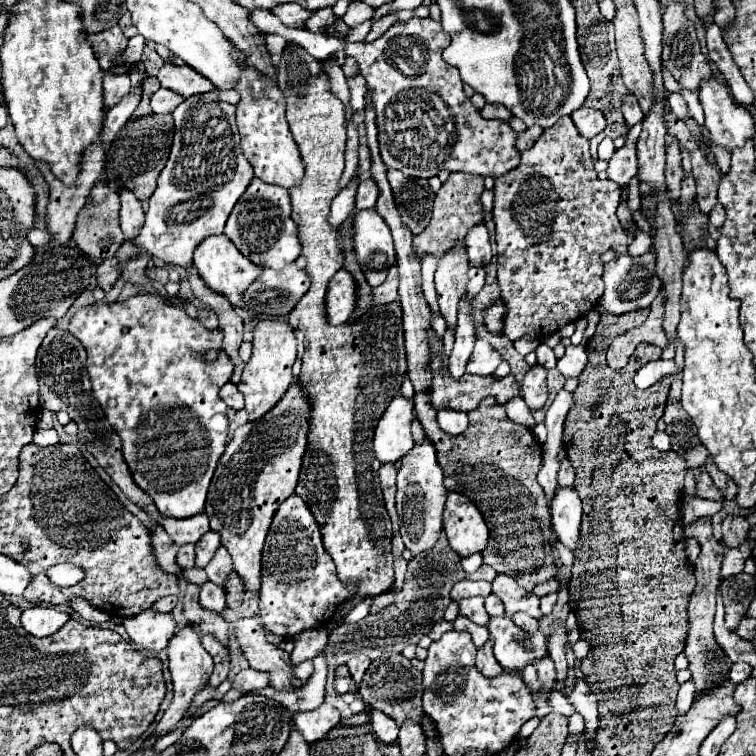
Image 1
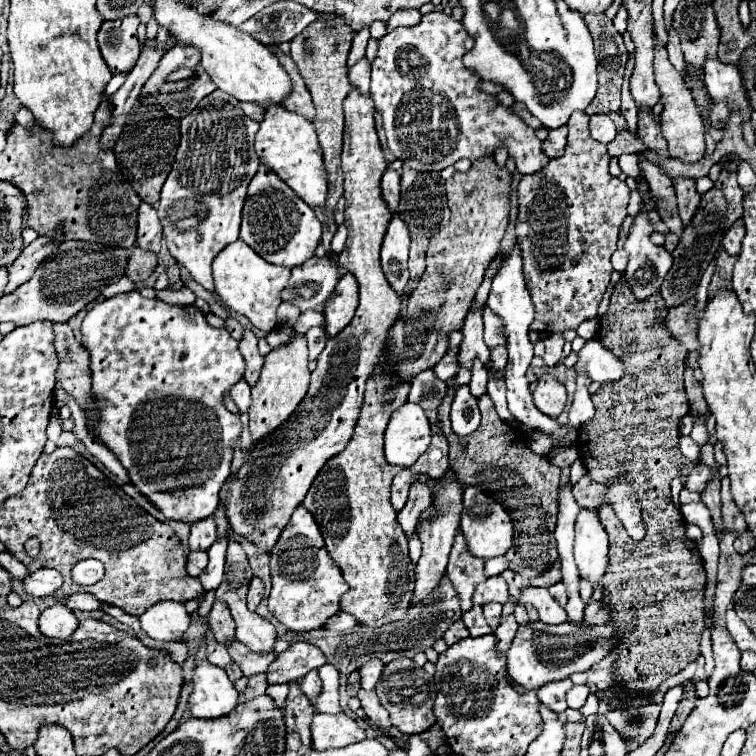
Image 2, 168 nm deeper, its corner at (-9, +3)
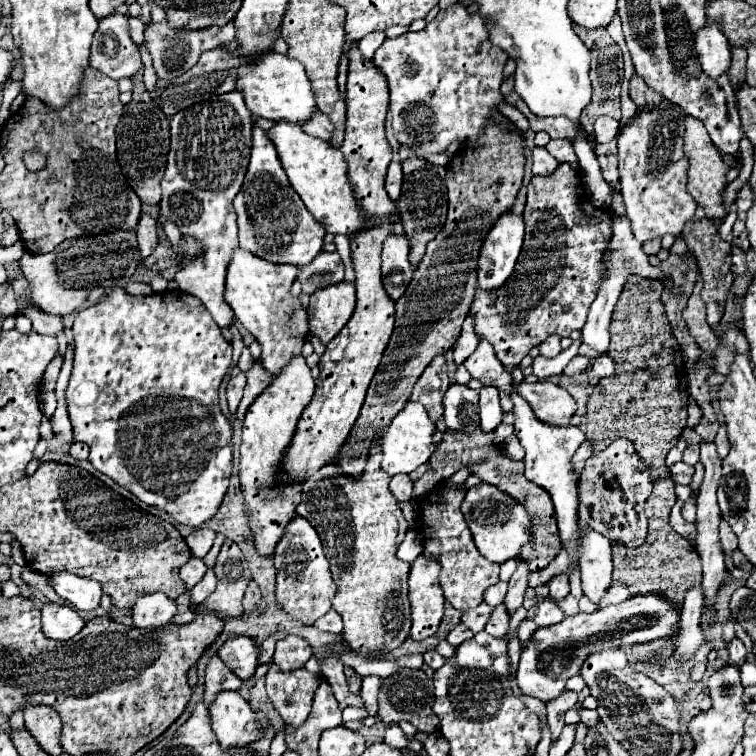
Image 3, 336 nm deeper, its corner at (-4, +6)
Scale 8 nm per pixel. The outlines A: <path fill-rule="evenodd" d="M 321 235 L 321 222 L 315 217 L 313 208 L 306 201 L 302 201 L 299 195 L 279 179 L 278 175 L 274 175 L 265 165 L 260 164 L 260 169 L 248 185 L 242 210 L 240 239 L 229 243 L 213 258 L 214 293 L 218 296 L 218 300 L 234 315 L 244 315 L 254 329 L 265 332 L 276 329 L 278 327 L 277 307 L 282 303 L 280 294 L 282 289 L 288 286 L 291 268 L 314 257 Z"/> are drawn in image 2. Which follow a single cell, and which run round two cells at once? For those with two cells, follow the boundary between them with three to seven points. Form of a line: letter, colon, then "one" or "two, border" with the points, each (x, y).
A: two, border (240, 239), (244, 240), (267, 261), (290, 268)

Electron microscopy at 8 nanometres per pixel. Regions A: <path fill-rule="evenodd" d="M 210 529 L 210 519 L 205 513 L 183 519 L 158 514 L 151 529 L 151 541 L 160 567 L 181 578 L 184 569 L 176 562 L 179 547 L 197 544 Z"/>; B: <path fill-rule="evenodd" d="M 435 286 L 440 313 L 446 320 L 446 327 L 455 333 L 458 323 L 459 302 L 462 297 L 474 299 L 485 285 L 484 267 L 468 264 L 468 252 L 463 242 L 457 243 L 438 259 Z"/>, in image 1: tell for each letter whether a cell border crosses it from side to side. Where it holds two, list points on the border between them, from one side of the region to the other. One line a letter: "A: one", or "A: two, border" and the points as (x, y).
A: two, border (156, 524), (167, 533), (178, 547)
B: one

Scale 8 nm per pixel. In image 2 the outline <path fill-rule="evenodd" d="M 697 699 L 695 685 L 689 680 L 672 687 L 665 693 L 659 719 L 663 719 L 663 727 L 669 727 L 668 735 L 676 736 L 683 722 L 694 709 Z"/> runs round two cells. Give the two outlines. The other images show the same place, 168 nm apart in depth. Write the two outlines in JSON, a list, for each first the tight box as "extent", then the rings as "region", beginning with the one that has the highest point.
[{"extent":[668,680,698,737],"region":[[[688,680],[687,682],[682,683],[682,685],[682,699],[680,699],[677,710],[675,714],[673,714],[669,725],[668,735],[671,735],[671,737],[676,736],[676,733],[679,732],[683,722],[685,722],[689,713],[694,709],[698,699],[697,693],[695,692],[695,685],[693,685],[693,683]]]},{"extent":[659,684,682,727],"region":[[[682,684],[672,687],[672,689],[669,689],[669,691],[665,693],[659,715],[659,719],[663,719],[663,727],[669,727],[671,723],[671,718],[677,710],[680,699],[682,699],[682,694]]]}]

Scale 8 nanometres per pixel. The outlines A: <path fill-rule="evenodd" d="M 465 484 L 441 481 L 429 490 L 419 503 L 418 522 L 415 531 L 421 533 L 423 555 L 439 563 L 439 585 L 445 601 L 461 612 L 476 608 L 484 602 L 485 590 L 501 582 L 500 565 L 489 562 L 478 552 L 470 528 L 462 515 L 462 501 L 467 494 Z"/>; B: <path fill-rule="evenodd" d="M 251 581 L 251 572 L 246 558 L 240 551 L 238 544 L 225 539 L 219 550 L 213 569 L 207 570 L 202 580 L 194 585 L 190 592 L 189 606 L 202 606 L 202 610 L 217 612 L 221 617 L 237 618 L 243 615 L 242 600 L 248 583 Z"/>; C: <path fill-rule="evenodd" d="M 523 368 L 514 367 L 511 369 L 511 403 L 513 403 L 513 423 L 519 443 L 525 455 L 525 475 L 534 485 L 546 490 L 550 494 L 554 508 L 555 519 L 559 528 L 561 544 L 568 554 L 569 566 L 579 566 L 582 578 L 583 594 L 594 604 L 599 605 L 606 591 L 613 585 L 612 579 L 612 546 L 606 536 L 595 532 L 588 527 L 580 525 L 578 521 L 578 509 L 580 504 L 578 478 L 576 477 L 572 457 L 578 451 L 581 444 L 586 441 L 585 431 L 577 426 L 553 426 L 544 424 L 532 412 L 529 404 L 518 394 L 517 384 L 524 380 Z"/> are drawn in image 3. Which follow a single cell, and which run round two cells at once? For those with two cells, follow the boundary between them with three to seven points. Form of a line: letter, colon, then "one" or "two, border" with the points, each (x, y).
A: one
B: two, border (213, 568), (216, 577), (215, 587), (202, 605)
C: two, border (585, 527), (580, 541), (579, 565)

